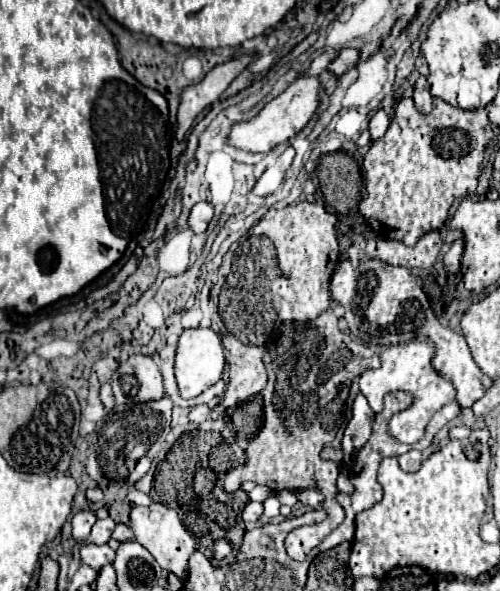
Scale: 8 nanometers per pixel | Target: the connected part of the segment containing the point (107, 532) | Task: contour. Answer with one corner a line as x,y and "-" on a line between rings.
111,517
107,519
97,519
91,533
89,533
89,543
95,543
95,545
105,545
109,539
111,539
111,533
115,529
115,521

